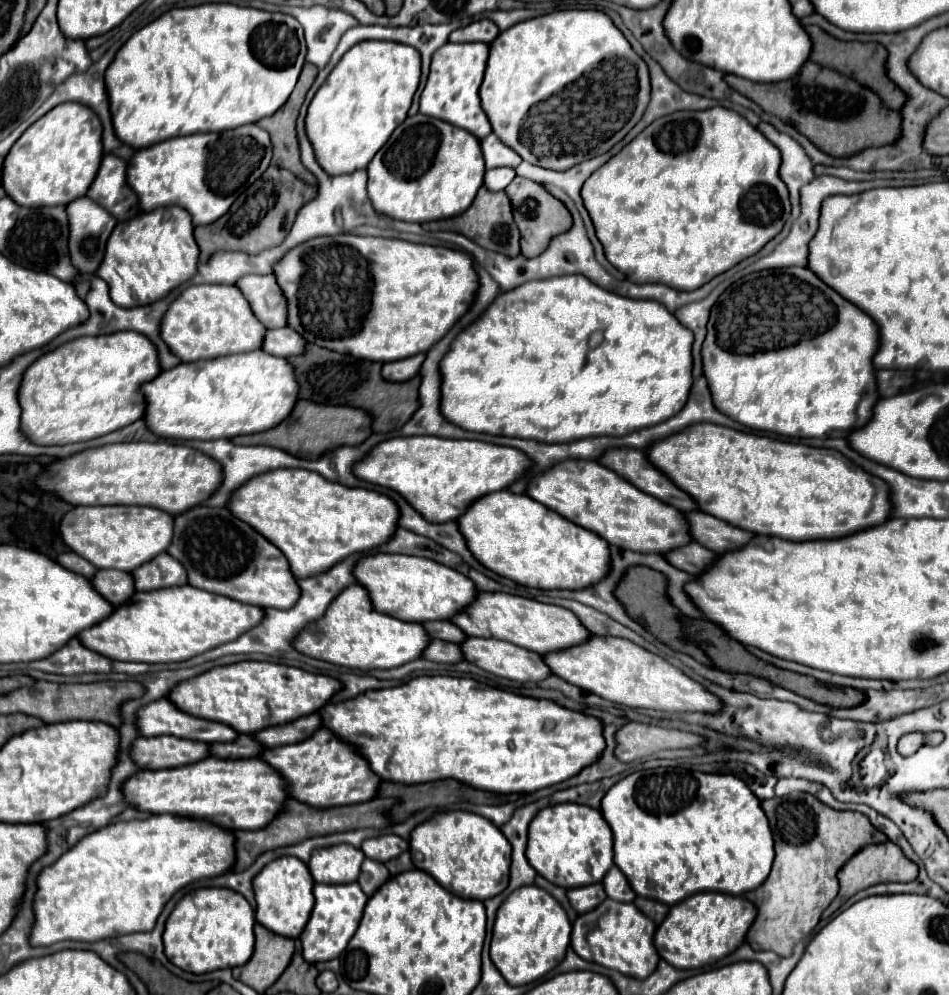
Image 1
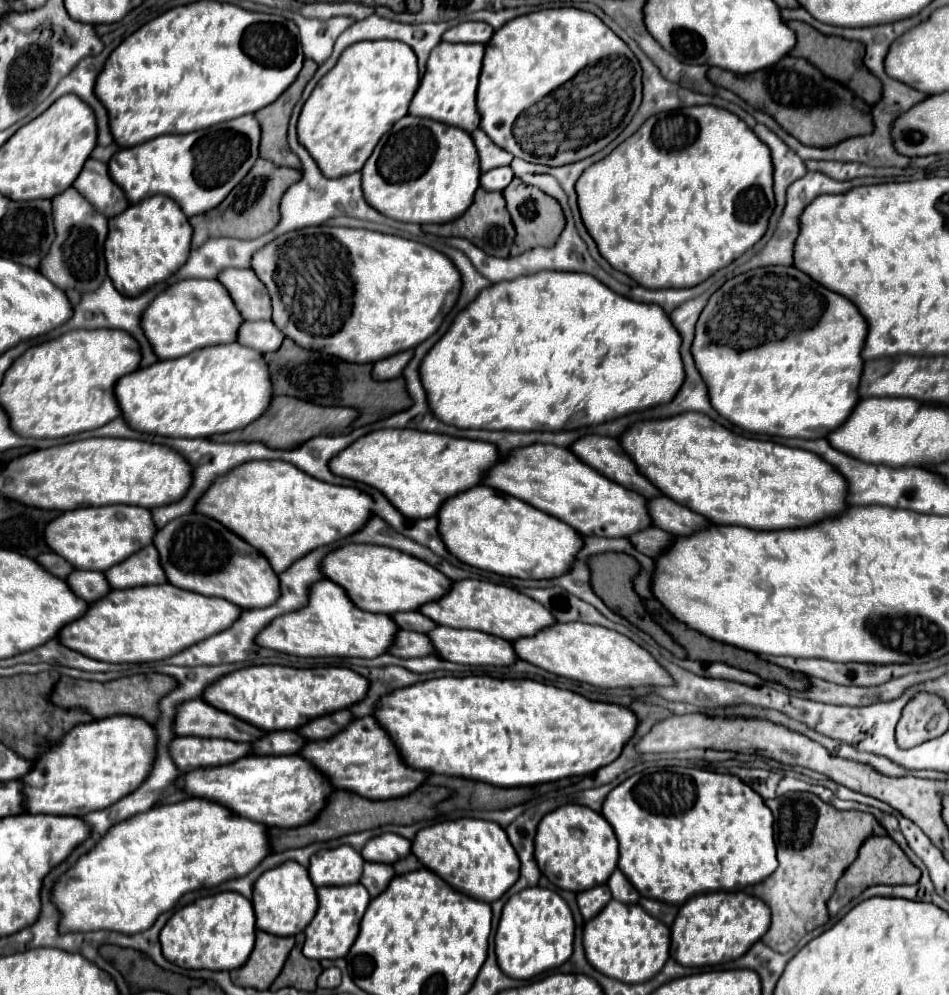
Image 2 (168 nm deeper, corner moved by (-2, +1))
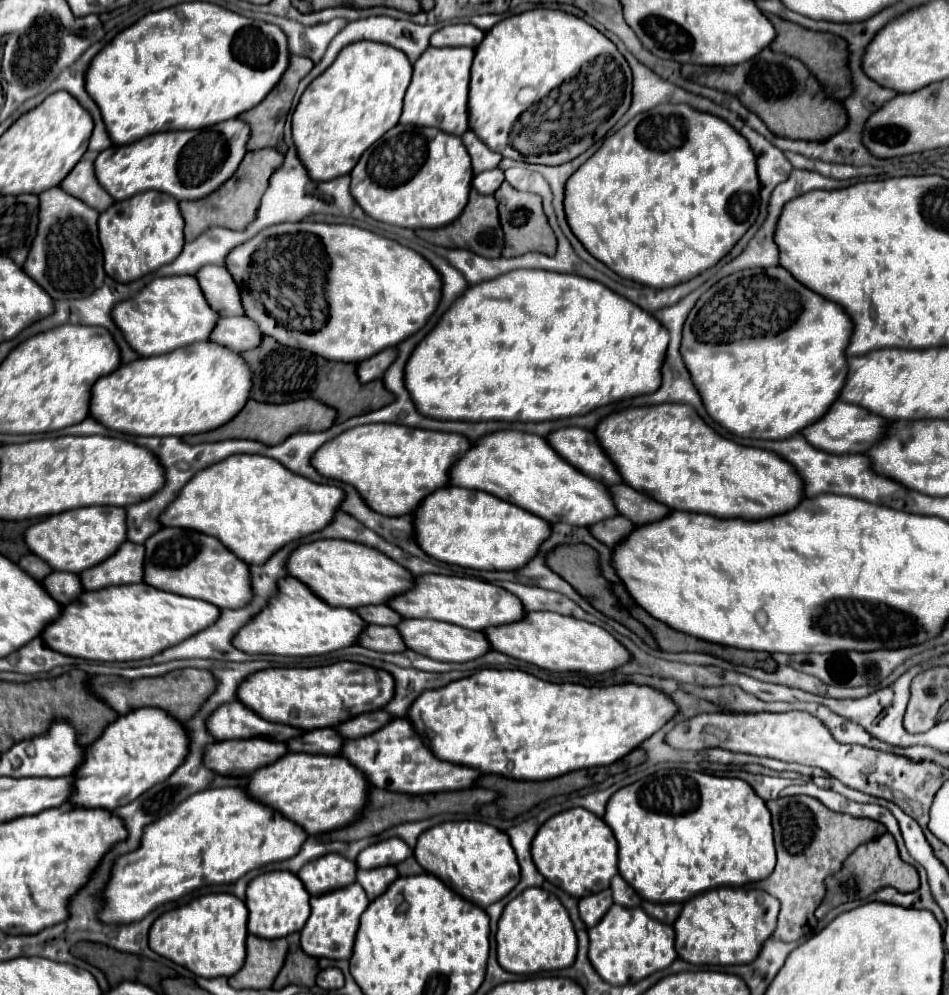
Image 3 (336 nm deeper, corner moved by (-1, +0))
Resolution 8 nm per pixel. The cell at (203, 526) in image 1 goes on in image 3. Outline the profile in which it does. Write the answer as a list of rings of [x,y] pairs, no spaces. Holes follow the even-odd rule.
[[[160,528],[158,534],[146,540],[146,578],[144,582],[162,588],[166,592],[176,592],[180,596],[190,596],[198,600],[208,600],[220,608],[244,608],[252,600],[252,574],[244,560],[232,554],[218,538],[188,530],[188,528]]]

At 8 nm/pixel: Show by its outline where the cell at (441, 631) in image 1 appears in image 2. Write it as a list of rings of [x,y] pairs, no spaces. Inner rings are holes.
[[[395,613],[391,615],[391,619],[401,627],[401,629],[409,629],[409,631],[419,631],[419,633],[427,633],[427,629],[431,631],[435,627],[435,623],[427,617],[423,617],[421,613]]]

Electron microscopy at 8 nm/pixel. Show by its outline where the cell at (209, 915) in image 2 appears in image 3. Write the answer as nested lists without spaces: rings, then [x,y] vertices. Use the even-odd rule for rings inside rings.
[[[206,894],[194,898],[190,904],[164,912],[150,928],[150,948],[192,970],[196,976],[216,978],[234,976],[246,960],[246,936],[248,936],[248,908],[234,894]]]

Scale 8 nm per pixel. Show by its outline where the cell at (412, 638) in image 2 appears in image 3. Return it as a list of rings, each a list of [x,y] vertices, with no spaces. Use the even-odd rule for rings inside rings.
[[[376,624],[366,626],[366,634],[362,634],[362,646],[376,650],[376,652],[402,652],[402,650],[406,650],[406,644],[396,628],[376,626]]]

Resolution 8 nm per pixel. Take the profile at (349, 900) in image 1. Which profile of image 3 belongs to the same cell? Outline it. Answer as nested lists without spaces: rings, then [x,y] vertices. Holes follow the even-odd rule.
[[[350,884],[346,888],[338,888],[338,890],[320,894],[320,896],[312,896],[310,898],[312,914],[300,932],[302,950],[314,958],[332,958],[332,960],[346,958],[348,960],[352,956],[360,916],[368,904],[370,900],[366,898],[366,892],[358,884]]]

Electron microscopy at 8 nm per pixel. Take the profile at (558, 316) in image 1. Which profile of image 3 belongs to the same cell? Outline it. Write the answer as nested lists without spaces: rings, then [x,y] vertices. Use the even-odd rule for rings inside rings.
[[[512,270],[502,278],[494,278],[490,282],[480,282],[470,286],[440,318],[434,330],[426,336],[426,342],[418,344],[418,350],[410,356],[406,364],[406,388],[414,398],[414,404],[422,414],[438,420],[460,420],[460,422],[484,422],[484,420],[504,420],[504,422],[548,422],[572,416],[584,416],[600,406],[608,406],[612,402],[634,398],[642,394],[656,392],[662,382],[662,364],[666,360],[668,346],[668,330],[646,310],[632,304],[624,296],[612,292],[604,284],[572,274],[554,274],[546,270]]]

